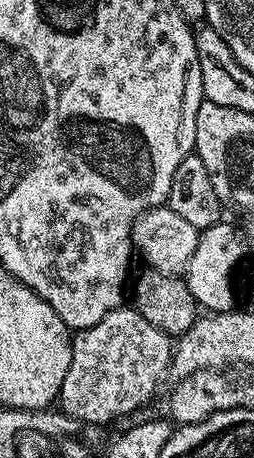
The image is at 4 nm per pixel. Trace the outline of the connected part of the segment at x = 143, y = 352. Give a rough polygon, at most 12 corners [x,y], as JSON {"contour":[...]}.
{"contour":[[133,307],[73,334],[60,409],[126,417],[167,376],[172,339]]}

